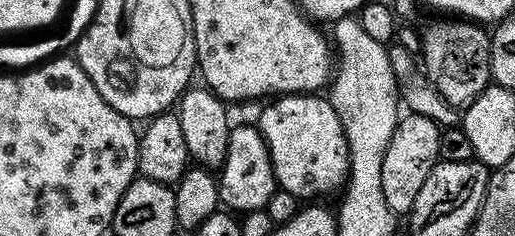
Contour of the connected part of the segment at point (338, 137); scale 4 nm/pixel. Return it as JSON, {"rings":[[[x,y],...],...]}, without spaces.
{"rings":[[[320,93],[282,94],[272,99],[270,106],[261,110],[255,119],[263,140],[269,149],[273,171],[280,189],[291,192],[298,200],[317,200],[320,194],[333,194],[346,185],[349,176],[349,142],[345,139],[345,129],[335,112],[332,101]]]}

